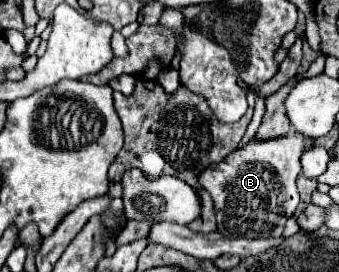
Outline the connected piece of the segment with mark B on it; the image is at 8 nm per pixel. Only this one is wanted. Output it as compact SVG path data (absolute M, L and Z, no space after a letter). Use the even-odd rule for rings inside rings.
M291 133L291 137L273 137L273 141L257 141L253 137L245 147L235 149L219 161L217 165L211 165L203 173L199 173L197 181L199 185L211 195L215 203L217 213L217 231L225 237L247 237L247 239L277 239L283 233L285 221L295 213L299 205L299 193L297 193L297 175L301 173L299 157L307 147L313 147L311 137L301 137L301 133Z

